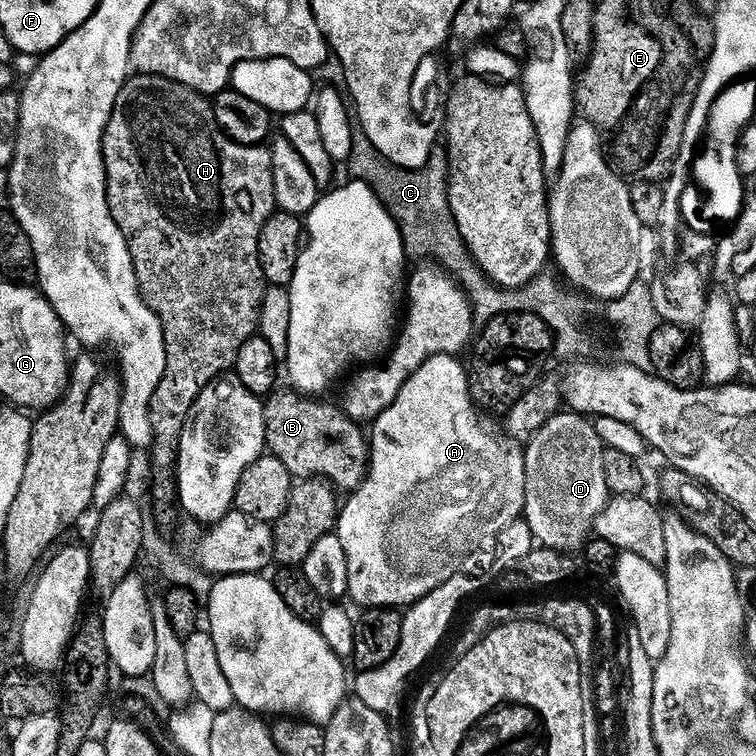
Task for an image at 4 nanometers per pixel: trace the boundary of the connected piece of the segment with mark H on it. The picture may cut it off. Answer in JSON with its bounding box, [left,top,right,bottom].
[104,84,276,469]

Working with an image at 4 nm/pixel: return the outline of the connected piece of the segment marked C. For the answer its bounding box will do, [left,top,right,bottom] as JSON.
[346,130,486,306]

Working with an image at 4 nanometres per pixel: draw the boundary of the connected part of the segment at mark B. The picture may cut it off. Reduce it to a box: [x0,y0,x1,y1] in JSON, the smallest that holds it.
[263,390,370,490]

